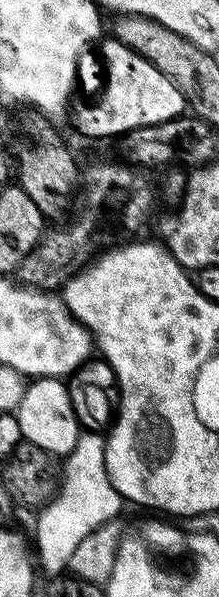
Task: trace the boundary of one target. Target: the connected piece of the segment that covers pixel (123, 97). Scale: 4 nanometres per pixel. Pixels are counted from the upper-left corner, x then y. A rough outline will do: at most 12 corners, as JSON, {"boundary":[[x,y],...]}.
{"boundary":[[111,37],[98,99],[76,111],[88,137],[177,119],[171,78]]}

